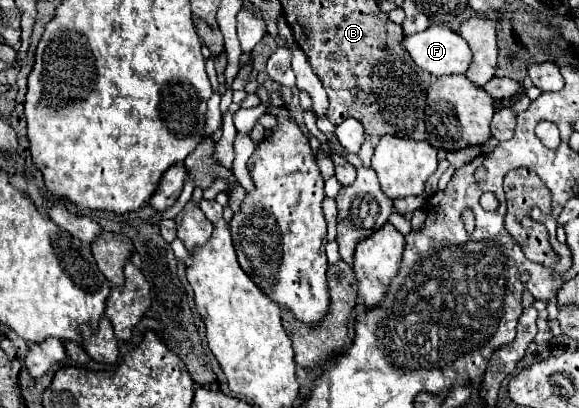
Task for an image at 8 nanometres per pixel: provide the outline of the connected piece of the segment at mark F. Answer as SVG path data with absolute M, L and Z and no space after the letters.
M429 26L423 32L415 32L403 38L403 46L413 58L413 62L433 76L447 76L447 74L465 74L471 64L471 50L467 42L453 30L445 26Z

